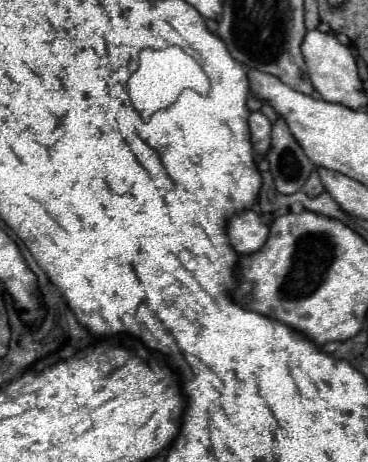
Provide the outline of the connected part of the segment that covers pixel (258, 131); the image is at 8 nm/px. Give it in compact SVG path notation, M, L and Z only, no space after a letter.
M255 111L249 117L249 129L255 151L267 153L267 149L271 147L271 121L261 111Z

